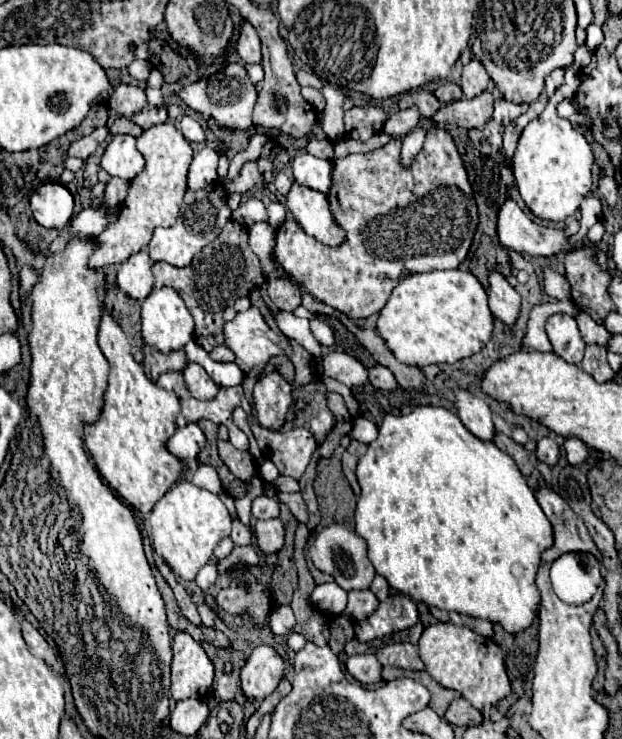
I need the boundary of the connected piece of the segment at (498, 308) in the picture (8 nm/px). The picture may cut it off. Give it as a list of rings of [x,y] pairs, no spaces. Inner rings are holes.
[[[497,270],[489,272],[489,308],[493,316],[503,320],[505,324],[513,324],[521,308],[521,298],[517,290]]]

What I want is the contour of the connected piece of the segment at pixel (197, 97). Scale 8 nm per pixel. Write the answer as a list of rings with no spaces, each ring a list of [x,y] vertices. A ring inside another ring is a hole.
[[[229,62],[221,72],[209,76],[207,80],[201,78],[191,82],[179,90],[181,100],[203,118],[213,118],[217,126],[229,130],[245,130],[247,132],[247,114],[253,114],[253,106],[257,100],[257,88],[249,80],[249,74],[243,64]]]

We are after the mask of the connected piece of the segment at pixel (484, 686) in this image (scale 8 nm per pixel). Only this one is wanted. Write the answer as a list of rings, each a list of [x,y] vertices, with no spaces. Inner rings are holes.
[[[435,622],[427,626],[419,640],[419,656],[437,684],[461,692],[463,698],[481,712],[487,712],[511,692],[501,648],[493,640],[465,626],[455,626],[451,622]]]

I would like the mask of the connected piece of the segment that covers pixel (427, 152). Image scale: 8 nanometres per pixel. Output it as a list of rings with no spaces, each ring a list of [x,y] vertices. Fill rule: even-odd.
[[[437,126],[429,130],[425,146],[411,170],[401,166],[399,150],[401,138],[393,138],[379,150],[349,154],[335,162],[329,204],[337,222],[347,230],[347,242],[339,248],[317,244],[293,220],[277,228],[275,260],[295,278],[295,284],[289,278],[267,282],[269,298],[279,310],[293,312],[301,304],[301,290],[307,290],[317,300],[345,312],[353,320],[369,318],[369,314],[381,312],[391,290],[405,276],[457,268],[461,264],[469,252],[479,218],[473,190],[453,138],[445,128]],[[403,254],[411,256],[397,258]]]

